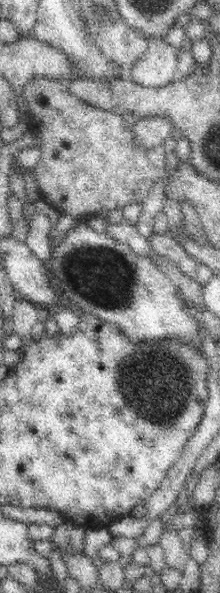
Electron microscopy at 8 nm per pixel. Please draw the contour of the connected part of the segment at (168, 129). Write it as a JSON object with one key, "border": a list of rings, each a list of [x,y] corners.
{"border":[[[156,114],[142,116],[134,125],[134,134],[142,146],[149,148],[164,142],[174,129],[170,114]]]}

